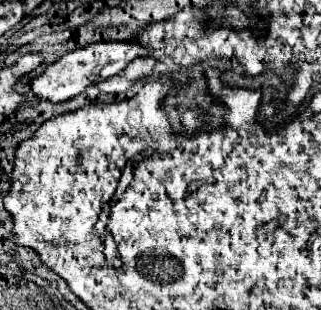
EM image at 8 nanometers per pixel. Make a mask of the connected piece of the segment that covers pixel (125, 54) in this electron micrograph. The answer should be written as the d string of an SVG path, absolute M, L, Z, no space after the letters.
M100 41L82 49L76 49L72 53L66 53L62 59L58 59L54 65L48 65L42 75L32 79L30 87L36 97L48 99L52 103L68 101L70 97L76 97L82 93L82 89L106 81L112 75L118 75L130 61L136 57L148 57L150 51L142 47L138 41Z

